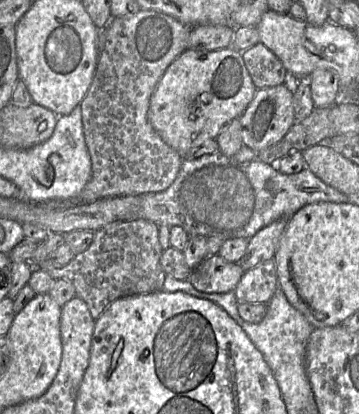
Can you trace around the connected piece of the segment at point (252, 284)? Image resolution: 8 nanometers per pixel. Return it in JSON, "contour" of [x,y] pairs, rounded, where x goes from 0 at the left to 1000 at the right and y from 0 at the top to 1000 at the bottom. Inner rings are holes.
{"contour":[[[760,623],[682,655],[652,705],[666,732],[747,734],[772,698]]]}

